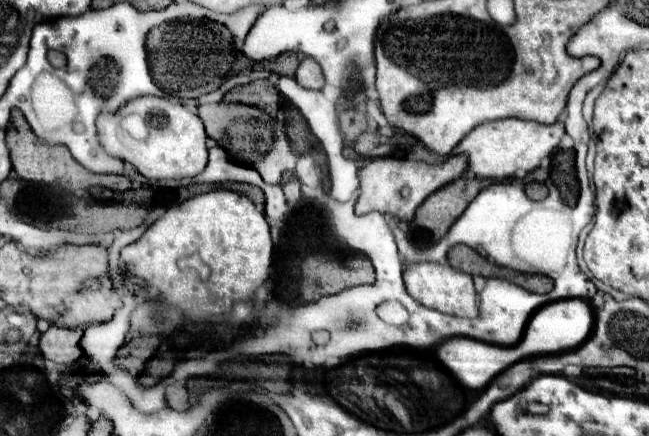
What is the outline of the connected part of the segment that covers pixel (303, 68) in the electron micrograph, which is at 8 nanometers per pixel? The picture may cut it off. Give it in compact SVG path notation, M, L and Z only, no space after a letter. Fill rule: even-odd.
M310 57L302 59L294 79L304 89L322 89L324 87L324 75L322 75L318 63L314 59L310 59Z

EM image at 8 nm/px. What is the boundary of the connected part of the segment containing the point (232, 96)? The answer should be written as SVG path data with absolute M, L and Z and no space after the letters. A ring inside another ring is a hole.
M254 81L250 85L240 85L224 95L226 103L246 103L264 109L268 115L276 115L280 107L280 95L268 81Z

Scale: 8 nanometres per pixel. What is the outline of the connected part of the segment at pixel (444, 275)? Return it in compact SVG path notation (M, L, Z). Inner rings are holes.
M414 263L404 271L404 283L408 293L430 309L458 317L478 317L478 297L474 291L474 281L468 273L456 271L442 263Z

